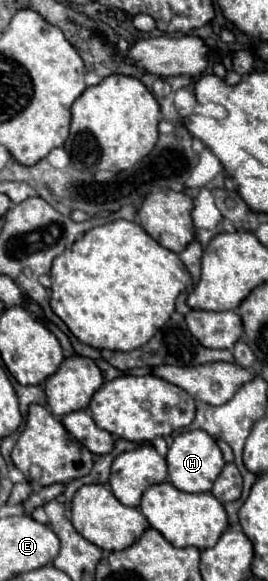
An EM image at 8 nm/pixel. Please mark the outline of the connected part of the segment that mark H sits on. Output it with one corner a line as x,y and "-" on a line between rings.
186,431
176,435
174,443
168,449
166,455
168,463
168,481
186,493
208,493
214,485
214,479
220,475
224,467
222,451
216,445
216,439
210,437
206,431

